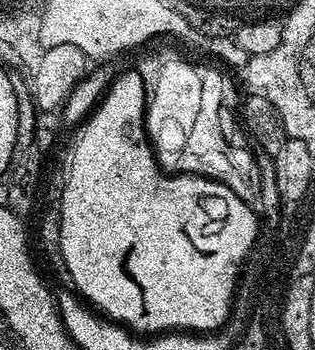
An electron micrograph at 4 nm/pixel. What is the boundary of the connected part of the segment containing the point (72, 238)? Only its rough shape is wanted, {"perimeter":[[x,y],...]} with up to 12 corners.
{"perimeter":[[137,69],[81,123],[70,282],[149,332],[224,322],[255,211],[170,178]]}

